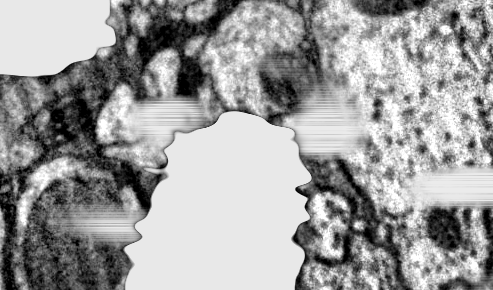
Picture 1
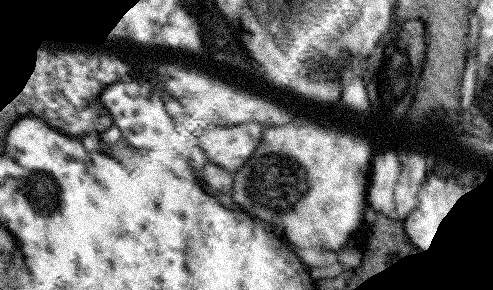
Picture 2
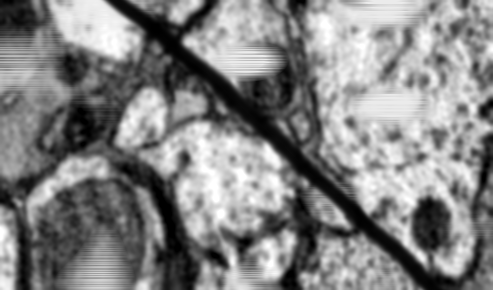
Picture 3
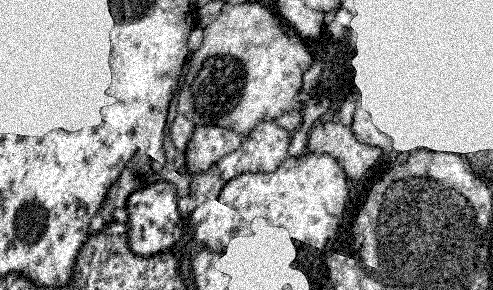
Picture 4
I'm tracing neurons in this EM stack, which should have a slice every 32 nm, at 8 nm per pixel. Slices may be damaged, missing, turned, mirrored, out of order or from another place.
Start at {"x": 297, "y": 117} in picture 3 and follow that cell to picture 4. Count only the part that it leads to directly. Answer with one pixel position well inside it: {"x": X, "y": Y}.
{"x": 181, "y": 130}

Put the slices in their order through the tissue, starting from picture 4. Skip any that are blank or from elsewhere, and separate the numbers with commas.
4, 3, 2, 1

